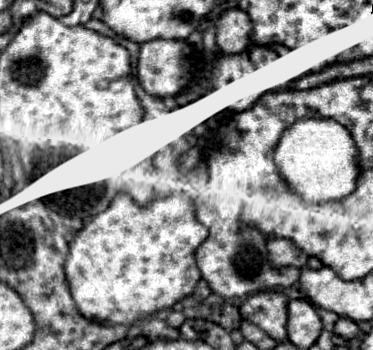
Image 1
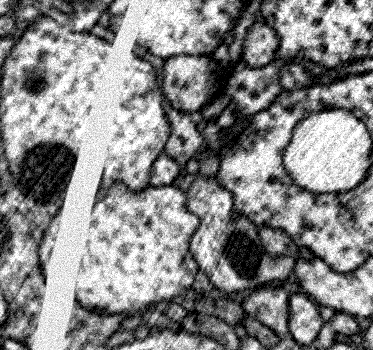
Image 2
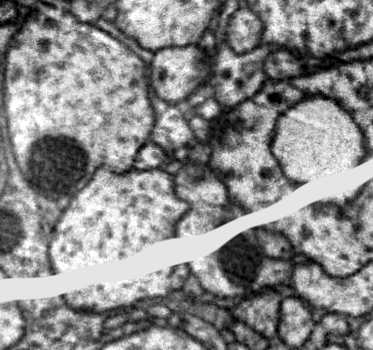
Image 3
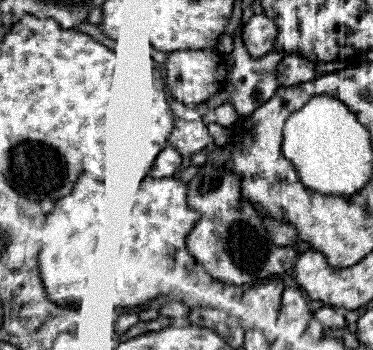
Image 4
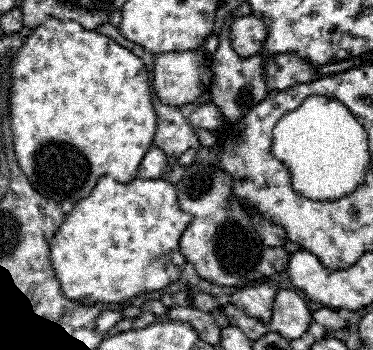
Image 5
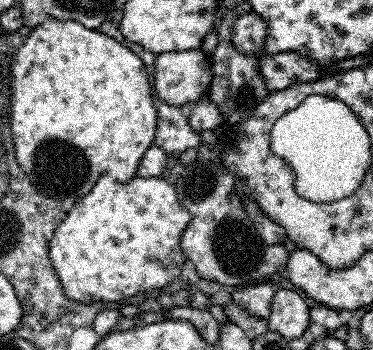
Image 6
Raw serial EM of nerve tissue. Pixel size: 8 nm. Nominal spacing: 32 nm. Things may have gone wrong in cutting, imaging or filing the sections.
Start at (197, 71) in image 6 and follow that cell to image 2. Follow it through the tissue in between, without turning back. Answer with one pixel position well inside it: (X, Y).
(186, 78)

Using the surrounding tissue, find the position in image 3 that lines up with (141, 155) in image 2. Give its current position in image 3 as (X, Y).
(126, 143)

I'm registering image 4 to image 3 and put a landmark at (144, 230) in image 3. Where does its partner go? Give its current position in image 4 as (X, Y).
(154, 244)

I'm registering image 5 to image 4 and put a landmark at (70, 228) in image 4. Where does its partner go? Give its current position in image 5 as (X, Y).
(88, 229)

